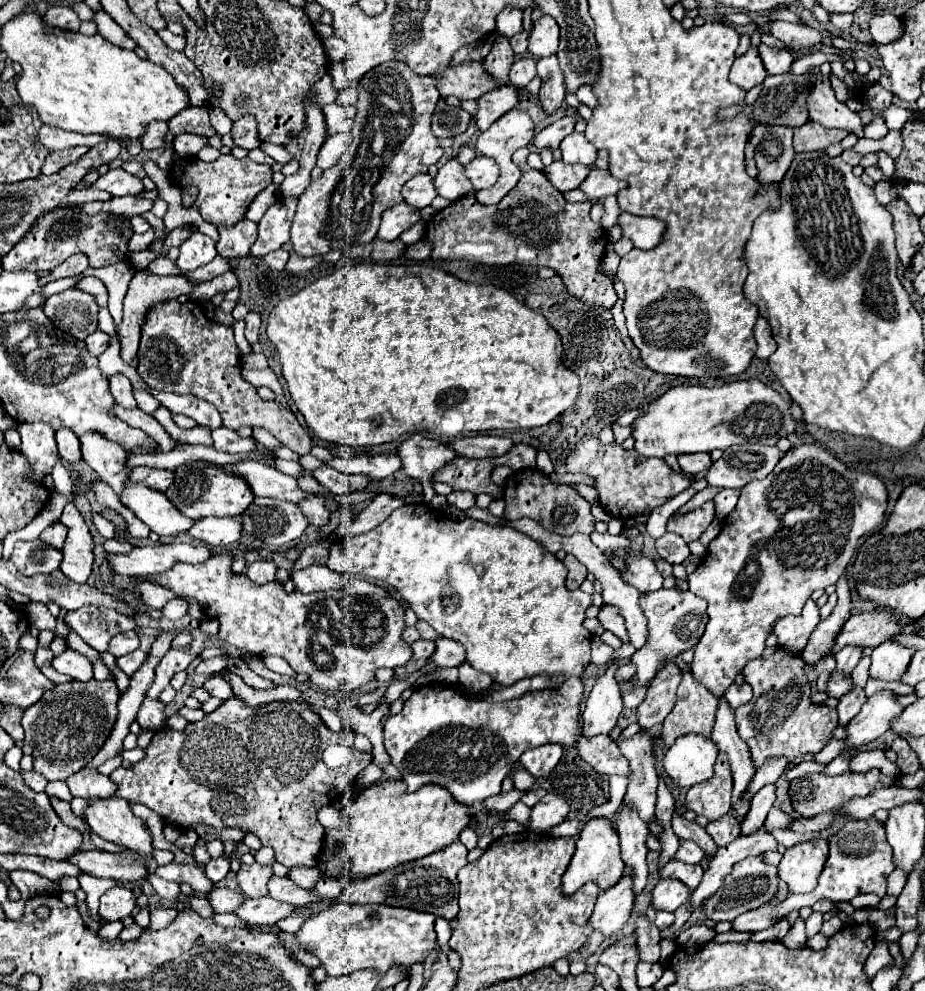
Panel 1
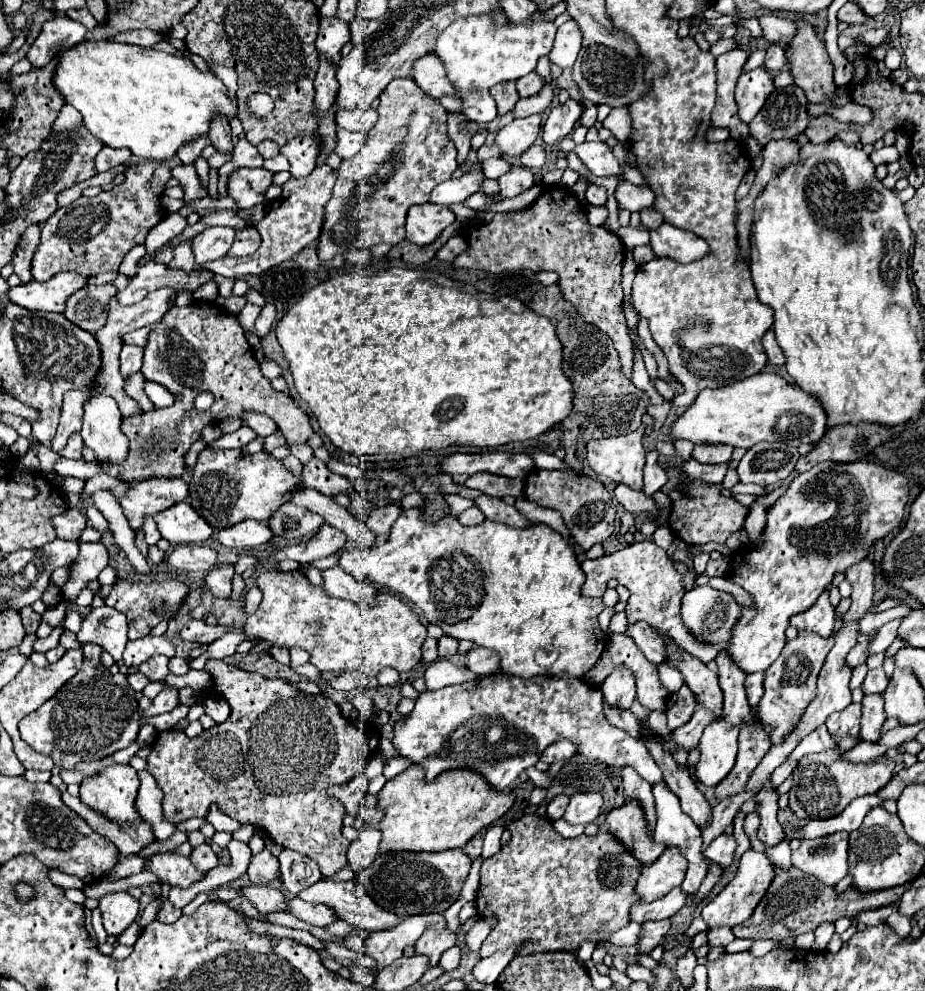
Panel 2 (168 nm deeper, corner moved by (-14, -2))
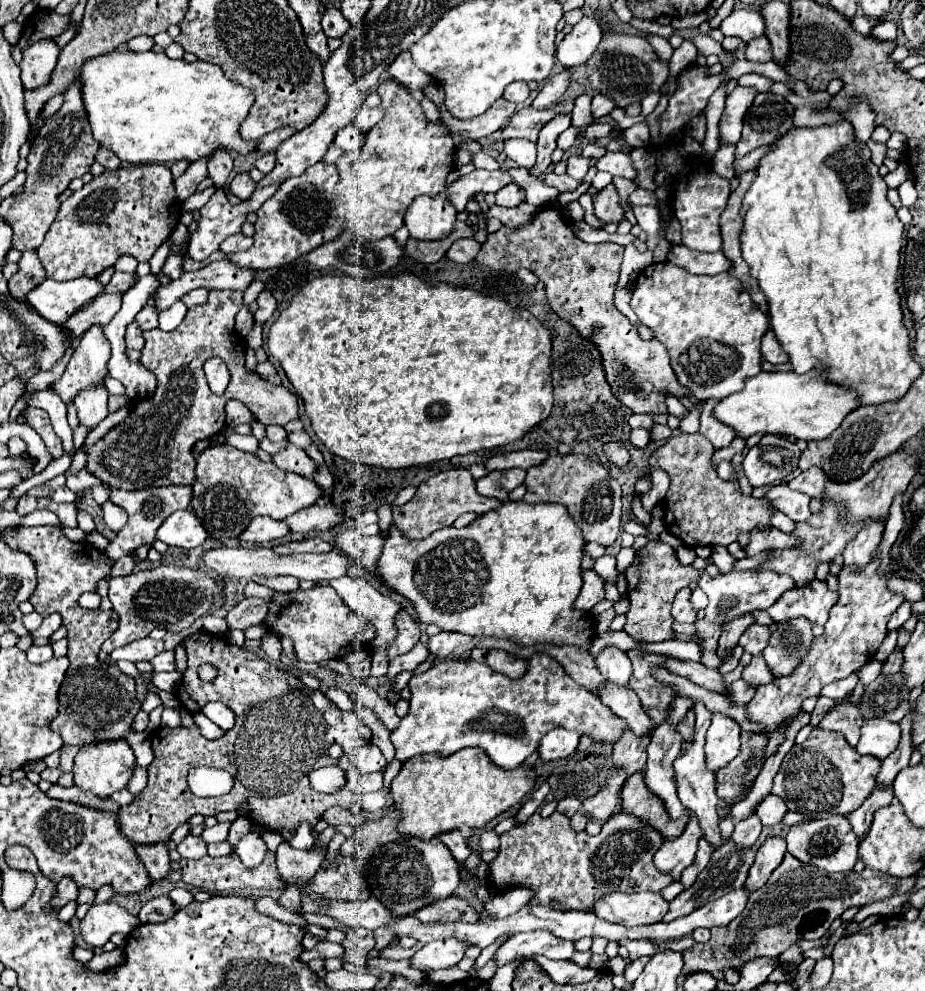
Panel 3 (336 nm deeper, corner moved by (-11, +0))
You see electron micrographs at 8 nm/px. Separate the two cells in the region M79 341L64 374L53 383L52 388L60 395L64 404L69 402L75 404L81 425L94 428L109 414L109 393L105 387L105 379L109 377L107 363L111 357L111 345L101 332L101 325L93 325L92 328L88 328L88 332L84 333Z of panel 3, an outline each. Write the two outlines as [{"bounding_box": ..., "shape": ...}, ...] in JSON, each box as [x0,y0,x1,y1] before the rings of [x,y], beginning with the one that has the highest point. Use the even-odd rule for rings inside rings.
[{"bounding_box":[52,325,111,404],"shape":[[[101,325],[88,328],[79,341],[64,374],[52,385],[64,404],[73,402],[76,394],[88,386],[105,384],[109,377],[107,363],[111,357],[111,345],[101,332]]]},{"bounding_box":[73,384,109,428],"shape":[[[105,384],[88,386],[80,390],[74,397],[73,403],[77,407],[79,423],[94,428],[109,414],[109,393]]]}]

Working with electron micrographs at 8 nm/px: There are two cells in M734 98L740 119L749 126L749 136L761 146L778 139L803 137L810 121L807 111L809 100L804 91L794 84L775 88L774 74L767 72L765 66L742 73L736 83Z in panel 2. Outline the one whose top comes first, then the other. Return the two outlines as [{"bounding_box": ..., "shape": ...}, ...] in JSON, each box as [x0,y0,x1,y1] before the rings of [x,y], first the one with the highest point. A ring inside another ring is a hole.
[{"bounding_box":[734,66,774,124],"shape":[[[765,66],[742,73],[736,83],[734,98],[739,117],[745,124],[757,115],[774,89],[774,74],[767,72]]]},{"bounding_box":[748,85,809,146],"shape":[[[797,85],[776,88],[748,123],[749,136],[761,146],[778,139],[803,137],[809,124],[809,100]]]}]

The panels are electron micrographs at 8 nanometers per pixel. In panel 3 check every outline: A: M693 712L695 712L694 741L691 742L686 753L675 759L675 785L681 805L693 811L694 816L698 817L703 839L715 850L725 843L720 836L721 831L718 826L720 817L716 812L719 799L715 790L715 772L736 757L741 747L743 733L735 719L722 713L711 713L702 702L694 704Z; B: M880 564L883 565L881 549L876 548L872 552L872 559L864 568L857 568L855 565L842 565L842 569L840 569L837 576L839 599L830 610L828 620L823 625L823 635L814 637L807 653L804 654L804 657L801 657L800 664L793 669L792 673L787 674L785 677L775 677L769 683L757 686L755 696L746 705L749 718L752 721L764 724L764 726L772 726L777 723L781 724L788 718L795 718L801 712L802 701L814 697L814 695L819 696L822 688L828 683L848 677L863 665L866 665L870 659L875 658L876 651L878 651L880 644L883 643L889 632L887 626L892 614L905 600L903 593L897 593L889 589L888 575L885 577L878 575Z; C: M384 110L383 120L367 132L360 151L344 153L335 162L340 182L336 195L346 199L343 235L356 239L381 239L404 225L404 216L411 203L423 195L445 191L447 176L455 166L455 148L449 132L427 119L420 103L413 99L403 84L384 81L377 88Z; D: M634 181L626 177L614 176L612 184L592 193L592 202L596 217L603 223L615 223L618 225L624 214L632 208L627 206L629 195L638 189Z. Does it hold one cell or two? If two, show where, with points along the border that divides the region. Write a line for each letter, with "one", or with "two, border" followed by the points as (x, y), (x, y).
A: two, border (713, 714), (704, 736), (704, 755), (706, 765), (715, 771)
B: one
C: one
D: two, border (613, 183), (619, 198), (624, 213)

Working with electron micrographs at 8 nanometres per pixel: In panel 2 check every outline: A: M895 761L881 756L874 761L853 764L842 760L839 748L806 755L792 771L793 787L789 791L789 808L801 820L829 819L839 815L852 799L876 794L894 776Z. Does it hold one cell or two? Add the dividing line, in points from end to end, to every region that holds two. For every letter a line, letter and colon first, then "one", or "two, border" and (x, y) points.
A: one

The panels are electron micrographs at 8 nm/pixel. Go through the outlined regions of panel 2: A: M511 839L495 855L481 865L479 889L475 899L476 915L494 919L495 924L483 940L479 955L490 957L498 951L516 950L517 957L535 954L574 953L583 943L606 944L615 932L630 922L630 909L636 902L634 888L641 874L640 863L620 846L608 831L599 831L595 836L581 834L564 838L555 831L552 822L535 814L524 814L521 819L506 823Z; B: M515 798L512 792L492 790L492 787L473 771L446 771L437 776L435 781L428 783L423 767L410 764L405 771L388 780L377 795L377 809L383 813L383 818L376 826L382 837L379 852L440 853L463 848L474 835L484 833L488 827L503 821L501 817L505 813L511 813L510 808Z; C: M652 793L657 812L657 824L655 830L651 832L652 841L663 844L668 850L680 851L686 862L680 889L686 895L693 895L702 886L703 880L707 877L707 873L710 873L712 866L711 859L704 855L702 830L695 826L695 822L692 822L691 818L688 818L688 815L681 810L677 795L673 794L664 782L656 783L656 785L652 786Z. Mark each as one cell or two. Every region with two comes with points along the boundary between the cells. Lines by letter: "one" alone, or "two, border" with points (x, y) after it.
A: one
B: one
C: one

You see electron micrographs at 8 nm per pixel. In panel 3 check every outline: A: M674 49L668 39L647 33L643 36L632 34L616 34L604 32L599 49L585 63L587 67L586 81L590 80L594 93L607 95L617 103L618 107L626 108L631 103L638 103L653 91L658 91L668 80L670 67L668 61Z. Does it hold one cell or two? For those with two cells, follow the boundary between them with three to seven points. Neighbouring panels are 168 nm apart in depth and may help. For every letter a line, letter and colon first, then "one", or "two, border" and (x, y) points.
A: two, border (644, 35), (655, 54), (661, 60), (667, 61)

